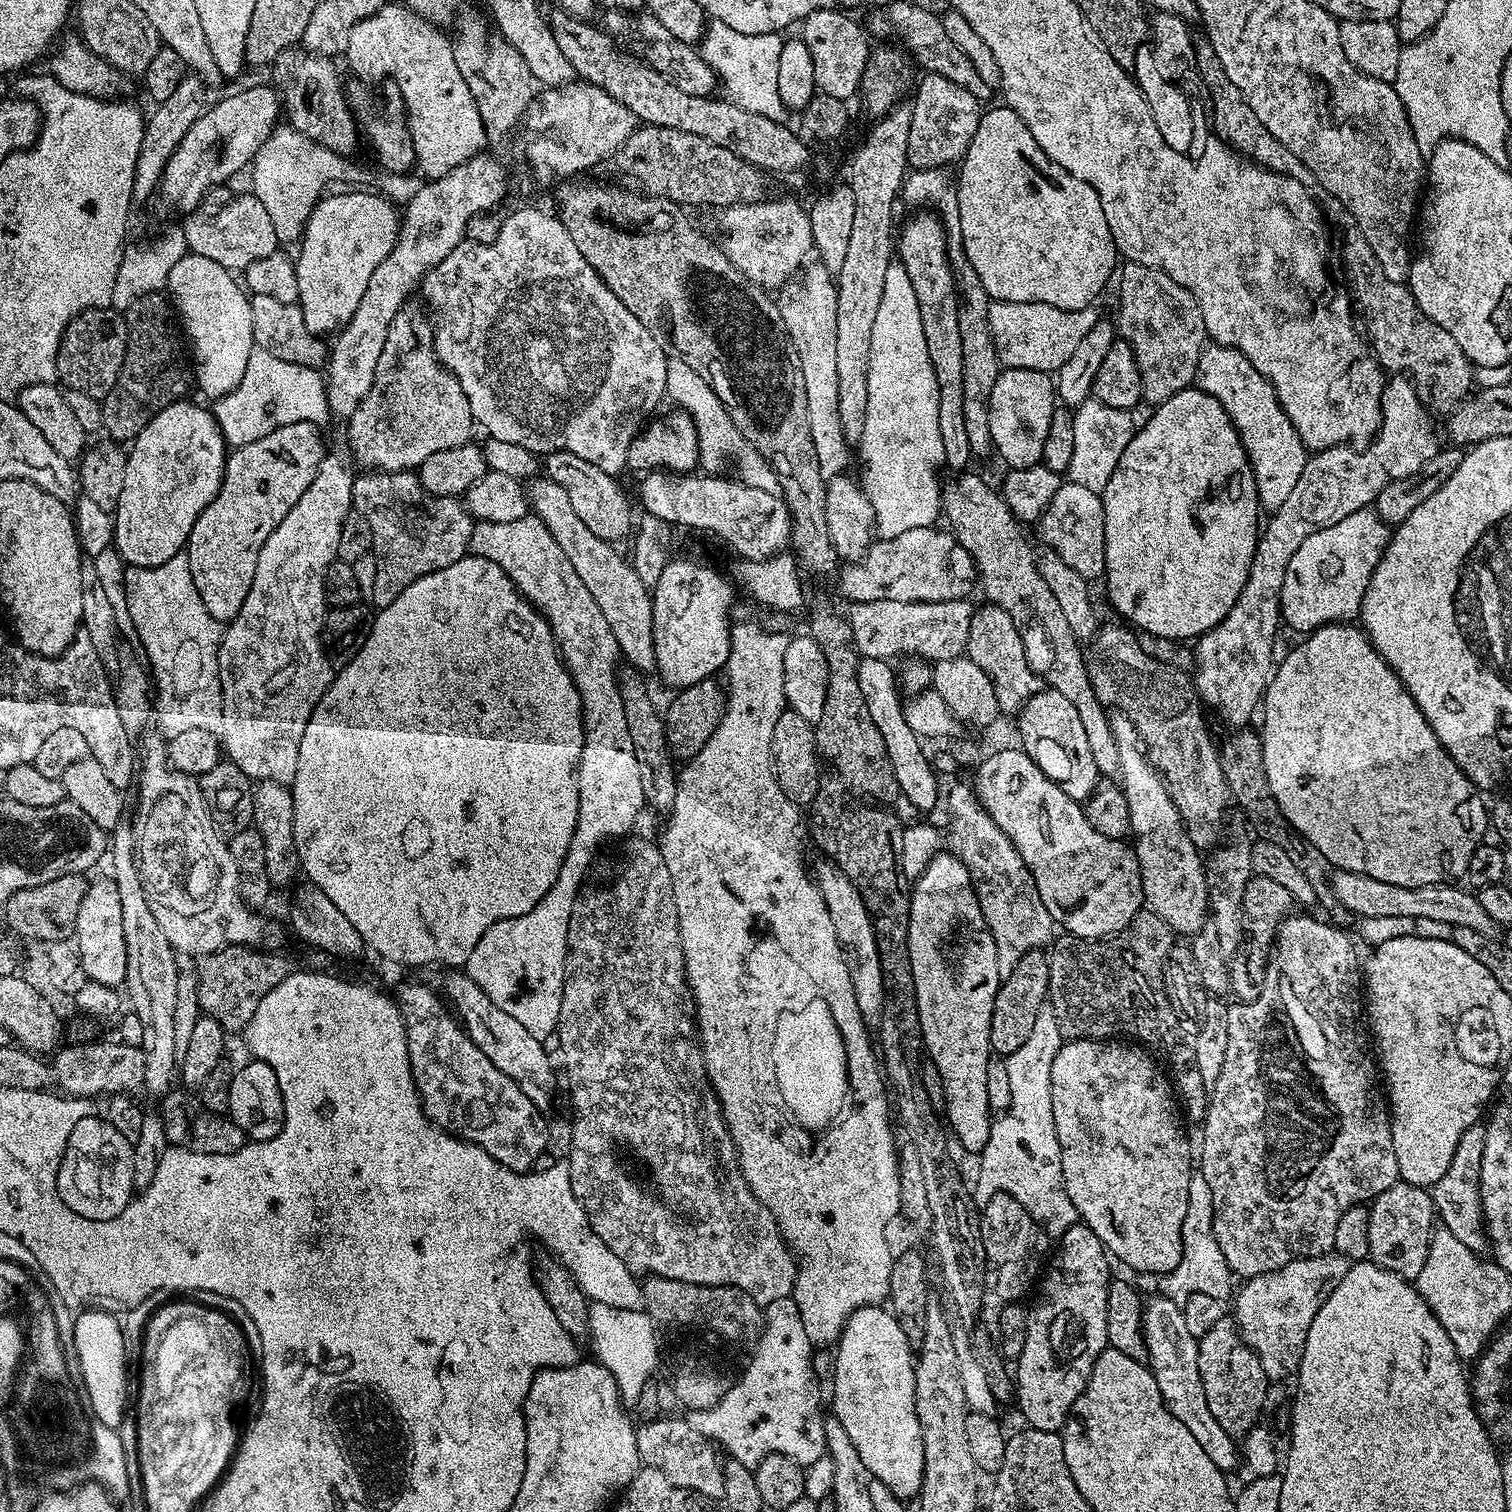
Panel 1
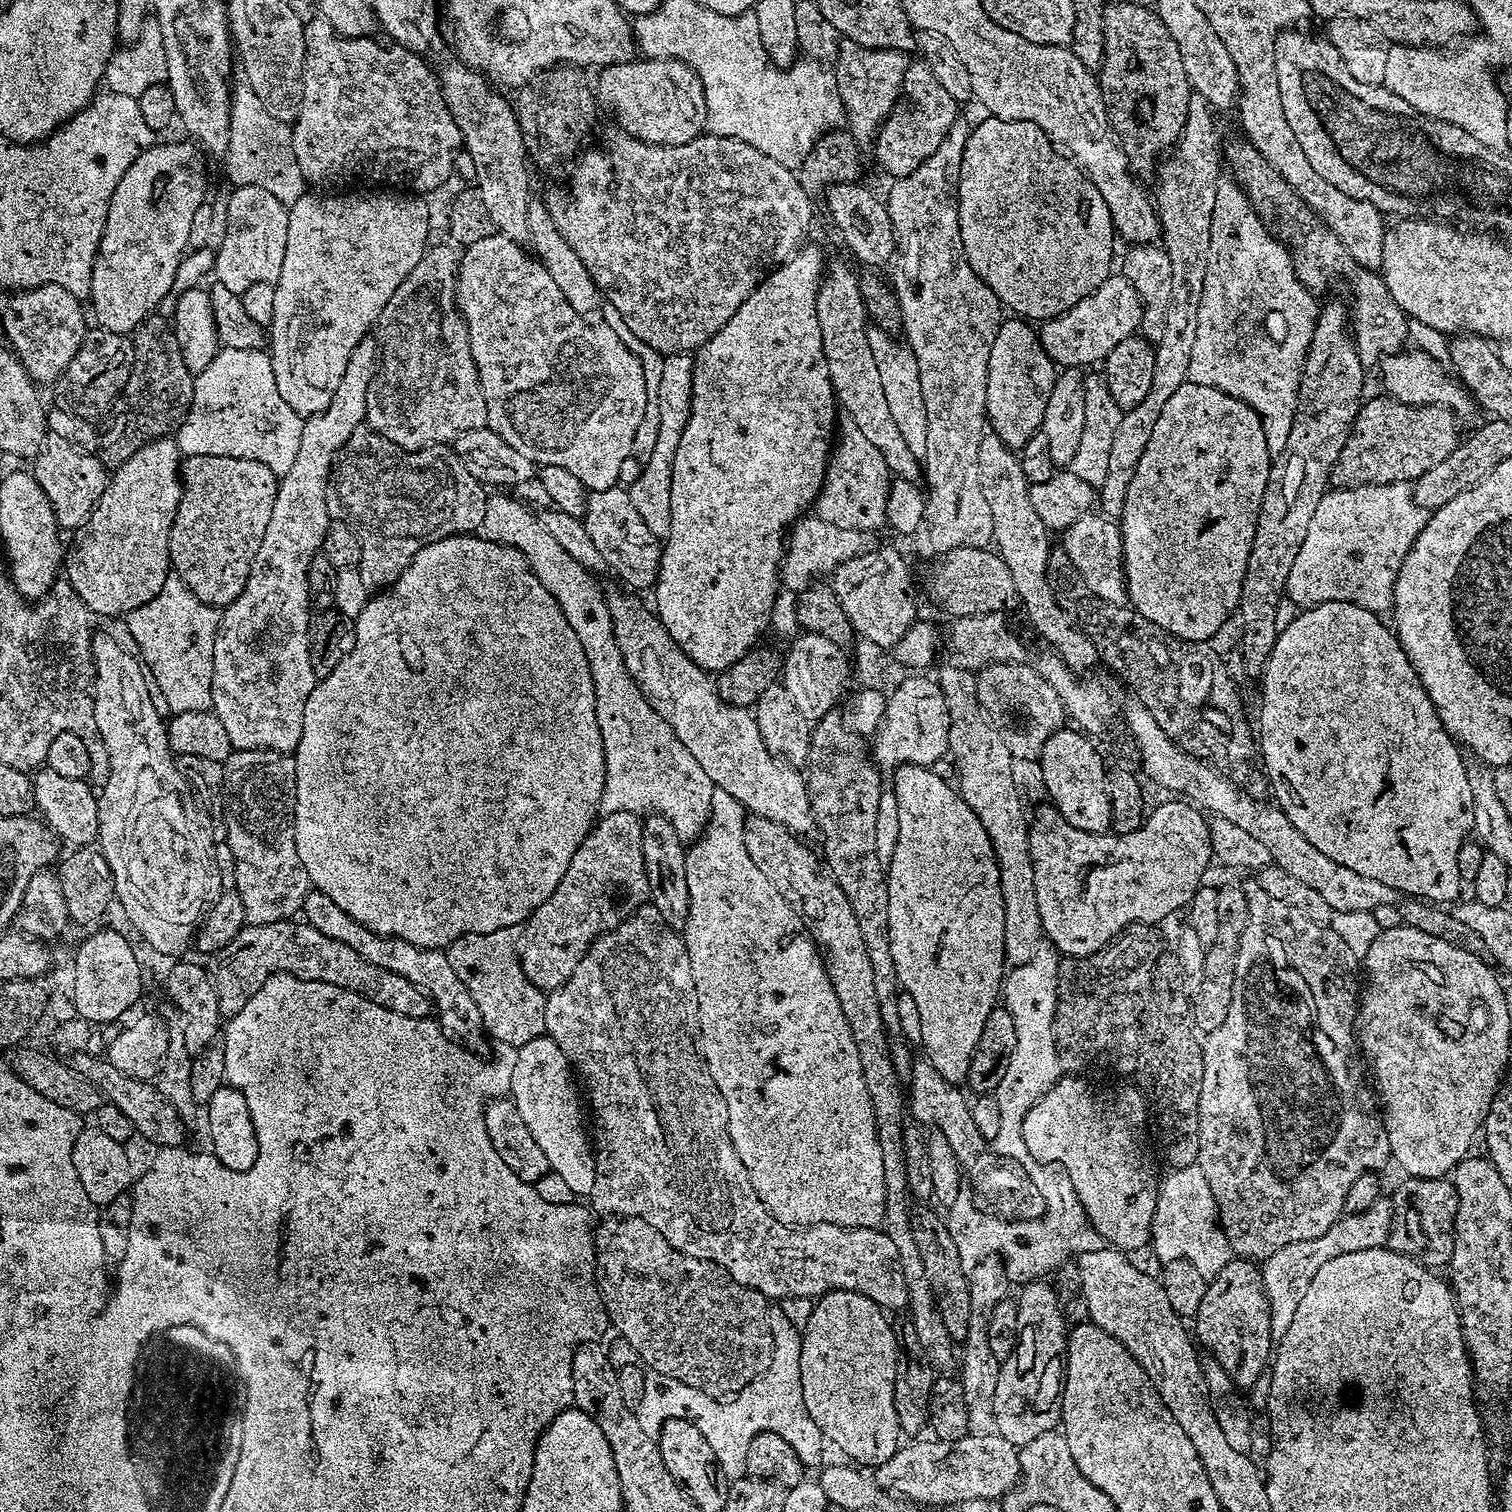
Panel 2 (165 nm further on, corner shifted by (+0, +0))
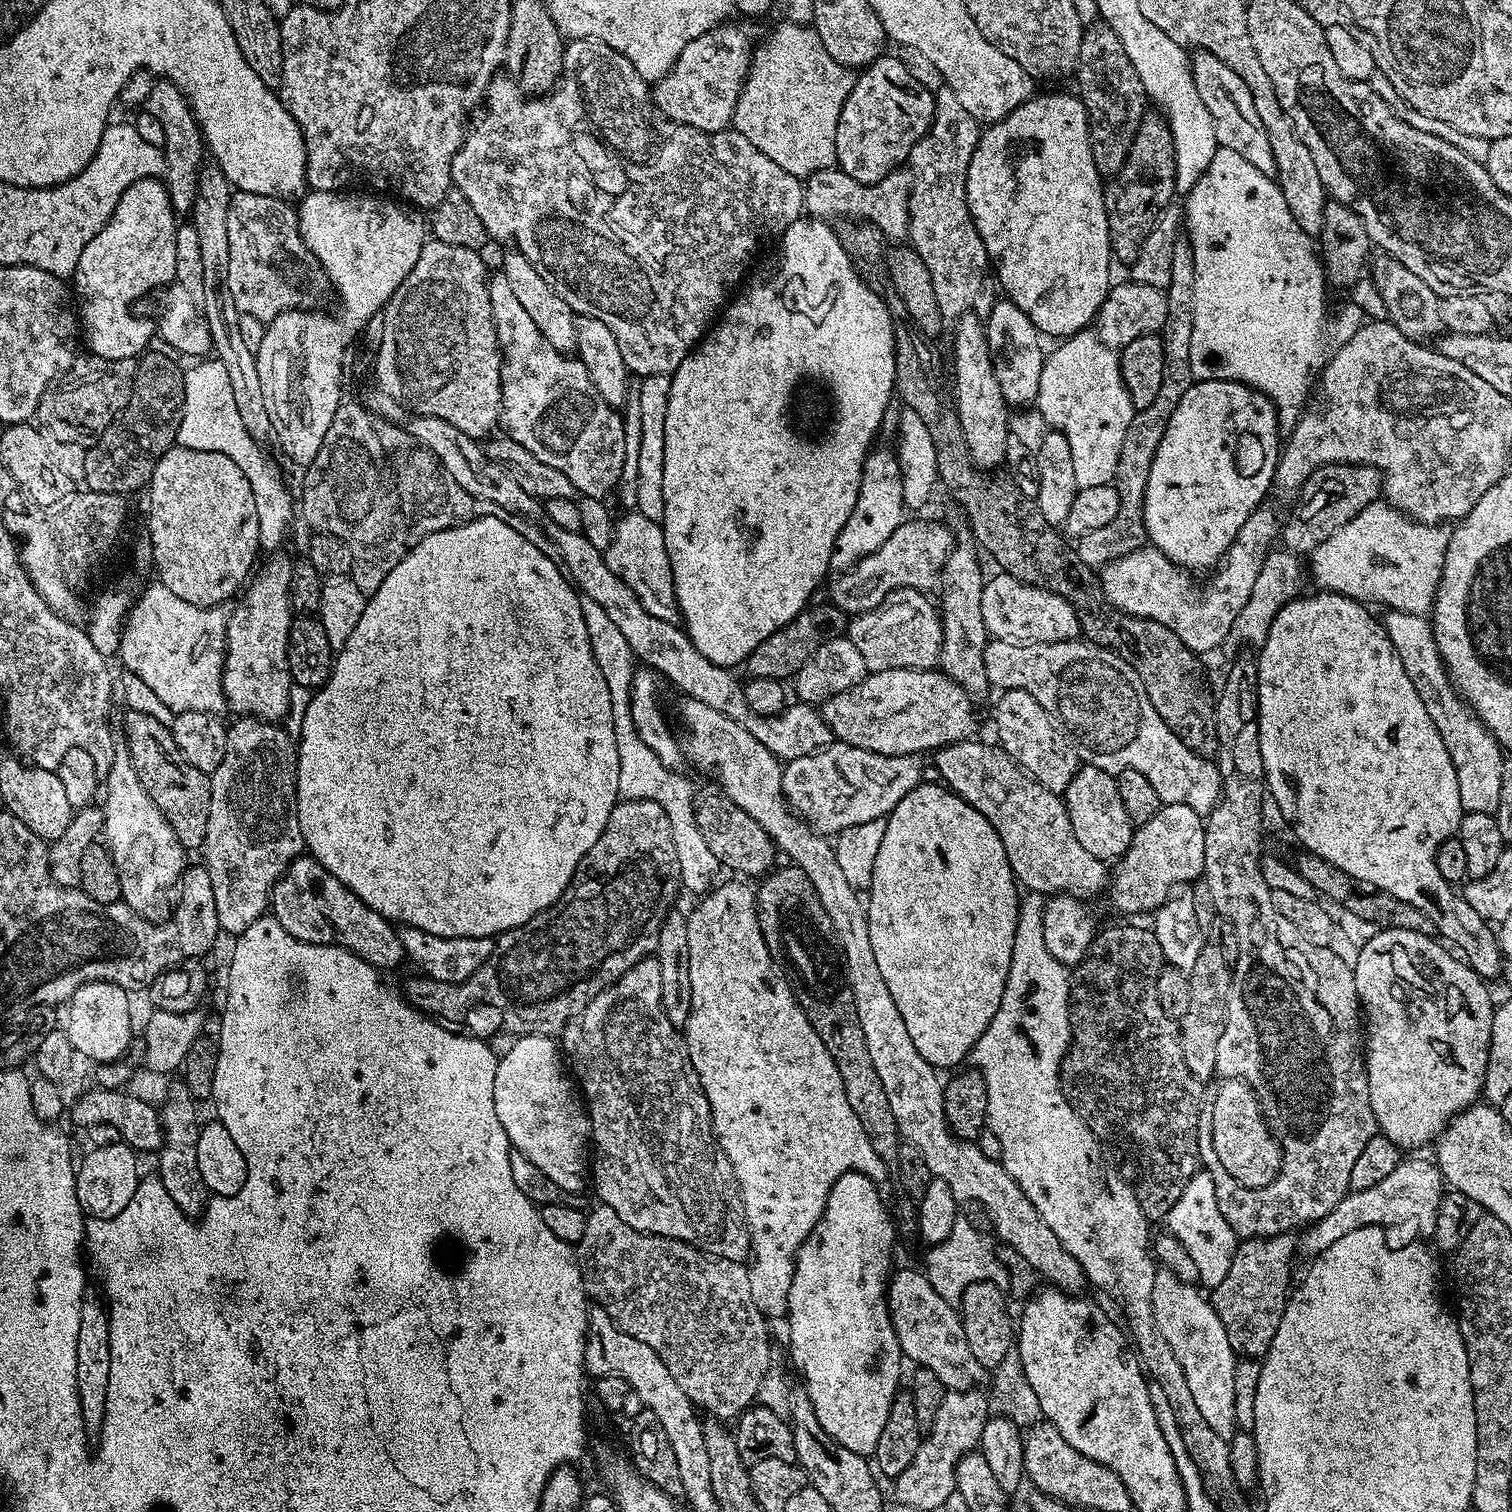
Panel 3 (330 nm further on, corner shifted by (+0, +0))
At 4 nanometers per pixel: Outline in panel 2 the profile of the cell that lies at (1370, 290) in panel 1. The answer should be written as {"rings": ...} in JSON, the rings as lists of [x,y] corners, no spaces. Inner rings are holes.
{"rings":[[[1247,139],[1232,140],[1223,145],[1222,156],[1232,167],[1231,175],[1238,181],[1240,189],[1248,196],[1261,220],[1270,226],[1270,231],[1287,248],[1294,274],[1302,286],[1313,294],[1321,294],[1327,288],[1344,284],[1350,301],[1350,331],[1356,342],[1356,353],[1365,366],[1379,365],[1388,356],[1395,356],[1405,347],[1408,340],[1409,317],[1390,298],[1386,282],[1379,271],[1363,268],[1342,246],[1338,234],[1325,226],[1313,208],[1280,177],[1278,170],[1249,144]]]}

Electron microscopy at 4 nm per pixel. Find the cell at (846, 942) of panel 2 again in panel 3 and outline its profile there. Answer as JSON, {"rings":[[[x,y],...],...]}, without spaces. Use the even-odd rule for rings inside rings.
{"rings":[[[709,782],[705,788],[696,788],[694,816],[698,830],[702,830],[702,838],[706,838],[706,846],[710,846],[710,854],[714,854],[717,865],[724,867],[725,864],[726,867],[741,872],[736,874],[744,878],[763,877],[773,867],[772,859],[778,856],[778,852],[772,839],[762,826],[758,826],[758,822],[754,822],[754,818],[750,818],[750,814],[746,814],[746,810],[742,810],[742,806],[735,804],[722,791],[719,784]]]}

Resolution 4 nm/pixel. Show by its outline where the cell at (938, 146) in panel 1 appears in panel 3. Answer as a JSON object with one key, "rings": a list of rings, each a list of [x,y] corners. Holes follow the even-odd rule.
{"rings":[[[881,54],[853,79],[842,114],[838,114],[836,163],[854,182],[877,184],[897,171],[936,117],[934,92],[910,74],[896,54],[888,55]]]}

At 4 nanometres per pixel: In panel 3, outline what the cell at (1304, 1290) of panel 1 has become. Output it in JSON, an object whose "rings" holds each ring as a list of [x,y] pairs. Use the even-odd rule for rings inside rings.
{"rings":[[[1401,1159],[1398,1166],[1382,1182],[1361,1192],[1349,1191],[1348,1195],[1330,1210],[1326,1218],[1317,1220],[1303,1229],[1298,1240],[1298,1248],[1305,1252],[1308,1258],[1315,1258],[1325,1252],[1338,1238],[1346,1238],[1350,1230],[1362,1230],[1366,1226],[1390,1230],[1390,1240],[1393,1245],[1403,1246],[1423,1241],[1436,1235],[1436,1219],[1440,1213],[1440,1201],[1444,1198],[1446,1185],[1439,1168],[1431,1159],[1408,1160]]]}

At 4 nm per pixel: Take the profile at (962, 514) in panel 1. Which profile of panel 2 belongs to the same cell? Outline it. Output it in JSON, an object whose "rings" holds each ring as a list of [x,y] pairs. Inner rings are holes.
{"rings":[[[827,261],[820,288],[816,291],[816,317],[818,330],[822,330],[824,367],[828,370],[828,380],[843,415],[849,416],[854,426],[858,426],[862,438],[882,454],[889,473],[896,475],[897,472],[901,481],[916,482],[921,479],[922,468],[917,453],[915,456],[911,446],[900,437],[901,425],[890,414],[890,406],[886,406],[886,394],[868,341],[870,321],[864,310],[860,285],[859,278],[852,274],[846,261]]]}

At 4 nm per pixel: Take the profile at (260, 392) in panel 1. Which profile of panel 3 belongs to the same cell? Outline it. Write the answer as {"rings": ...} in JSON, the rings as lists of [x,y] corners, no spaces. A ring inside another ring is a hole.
{"rings":[[[204,358],[184,373],[184,413],[180,415],[180,429],[176,435],[176,444],[190,450],[206,450],[226,454],[250,482],[254,490],[254,506],[258,510],[258,538],[265,553],[272,554],[284,540],[288,532],[288,519],[294,512],[294,496],[288,493],[282,477],[276,473],[274,465],[268,461],[261,445],[253,440],[245,430],[238,406],[234,404],[234,390],[230,390],[230,378],[226,375],[226,366],[215,358]]]}

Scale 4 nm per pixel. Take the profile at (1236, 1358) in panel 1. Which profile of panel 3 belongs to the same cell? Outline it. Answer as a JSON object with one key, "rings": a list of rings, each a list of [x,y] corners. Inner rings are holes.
{"rings":[[[1290,1232],[1277,1236],[1253,1236],[1237,1243],[1230,1270],[1226,1270],[1226,1278],[1222,1278],[1222,1282],[1218,1282],[1218,1286],[1210,1292],[1212,1308],[1218,1318],[1222,1318],[1222,1326],[1226,1326],[1226,1338],[1230,1338],[1230,1346],[1237,1357],[1262,1358],[1270,1350],[1270,1342],[1274,1342],[1274,1334],[1278,1334],[1278,1322],[1282,1322],[1284,1306],[1288,1303],[1290,1285],[1293,1283],[1292,1255],[1297,1255],[1297,1252],[1297,1237]]]}

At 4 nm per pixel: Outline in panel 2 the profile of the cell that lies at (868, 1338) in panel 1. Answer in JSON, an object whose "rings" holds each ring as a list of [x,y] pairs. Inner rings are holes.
{"rings":[[[827,1292],[824,1296],[819,1297],[812,1306],[812,1313],[809,1314],[808,1321],[802,1324],[800,1337],[802,1342],[802,1402],[806,1402],[806,1410],[810,1414],[810,1418],[814,1418],[814,1426],[818,1426],[818,1430],[822,1430],[825,1441],[831,1447],[833,1444],[844,1455],[841,1457],[847,1458],[856,1466],[868,1466],[864,1464],[875,1466],[886,1462],[902,1444],[902,1433],[894,1408],[896,1334],[893,1325],[888,1325],[887,1318],[889,1319],[889,1317],[886,1315],[885,1309],[879,1308],[877,1304],[870,1302],[870,1298],[860,1296],[856,1292]]]}

